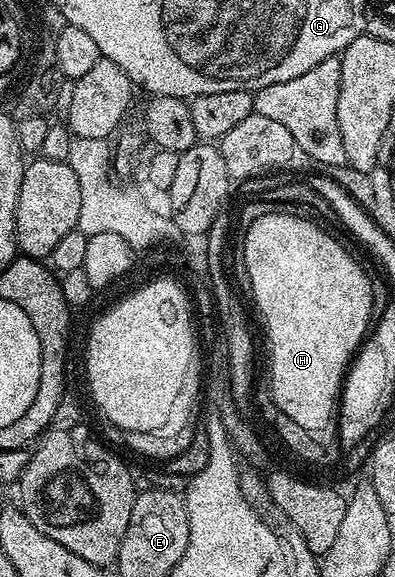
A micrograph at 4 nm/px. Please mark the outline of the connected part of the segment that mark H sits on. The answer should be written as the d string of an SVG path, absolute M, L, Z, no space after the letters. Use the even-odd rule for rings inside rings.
M275 214L258 218L243 233L244 268L268 327L266 348L272 364L272 400L281 413L307 432L323 432L326 425L333 423L345 373L370 332L372 280L332 235L329 229L305 218Z

